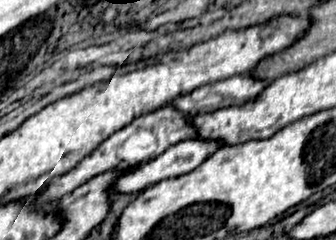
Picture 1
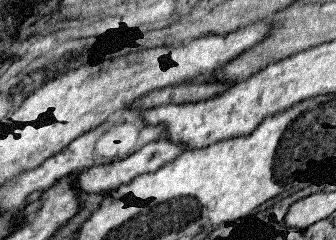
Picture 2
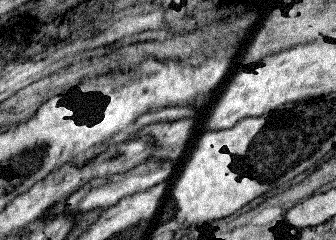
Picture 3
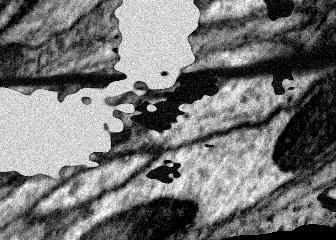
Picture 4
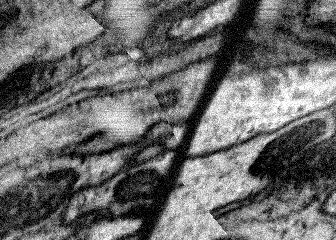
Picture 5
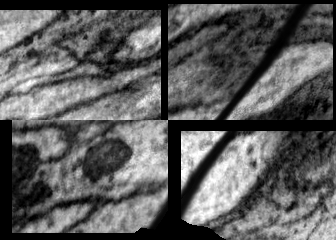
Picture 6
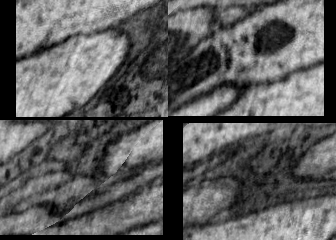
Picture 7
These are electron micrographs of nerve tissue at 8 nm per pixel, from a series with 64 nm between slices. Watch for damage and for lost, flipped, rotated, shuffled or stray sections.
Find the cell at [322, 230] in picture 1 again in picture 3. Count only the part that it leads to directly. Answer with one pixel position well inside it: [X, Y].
[315, 212]

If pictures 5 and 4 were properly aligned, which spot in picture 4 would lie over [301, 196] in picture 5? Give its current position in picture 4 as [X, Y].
[318, 180]

